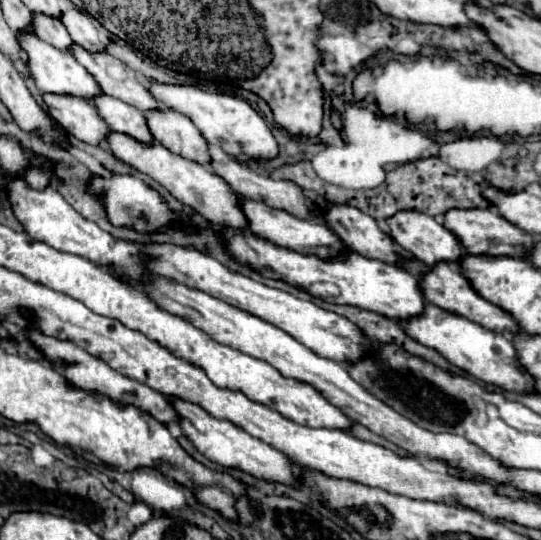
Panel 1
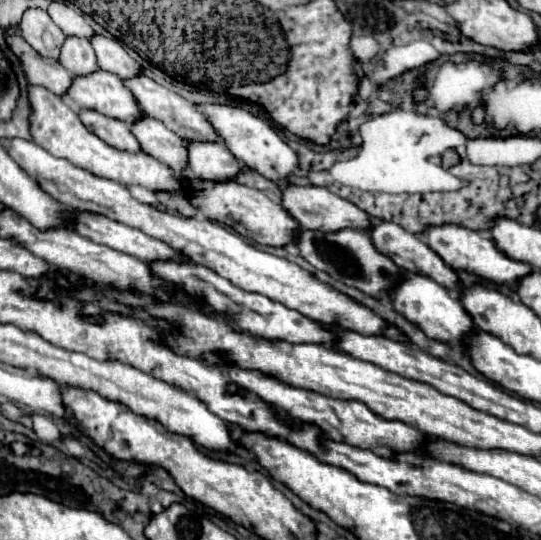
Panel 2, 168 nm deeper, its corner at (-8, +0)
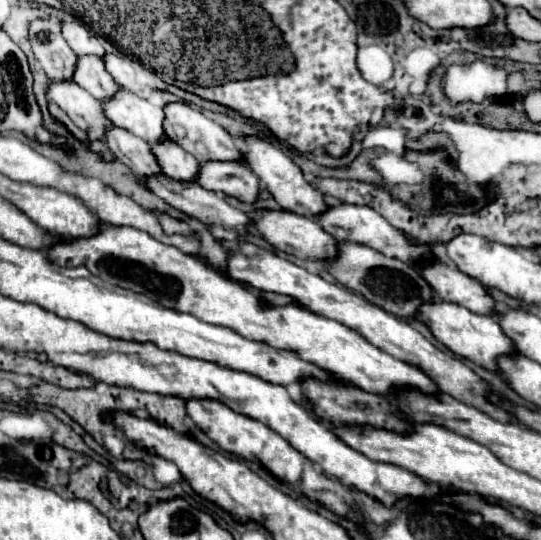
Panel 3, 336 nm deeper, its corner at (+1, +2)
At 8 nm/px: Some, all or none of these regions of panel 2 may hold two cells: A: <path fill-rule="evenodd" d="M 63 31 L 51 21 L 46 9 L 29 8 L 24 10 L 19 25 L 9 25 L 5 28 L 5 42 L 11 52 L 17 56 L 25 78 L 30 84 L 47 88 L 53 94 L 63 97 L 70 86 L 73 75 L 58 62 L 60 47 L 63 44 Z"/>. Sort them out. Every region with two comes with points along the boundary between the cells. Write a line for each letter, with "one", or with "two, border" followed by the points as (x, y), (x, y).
A: two, border (18, 25), (20, 35), (32, 47), (43, 56), (52, 57), (57, 60)

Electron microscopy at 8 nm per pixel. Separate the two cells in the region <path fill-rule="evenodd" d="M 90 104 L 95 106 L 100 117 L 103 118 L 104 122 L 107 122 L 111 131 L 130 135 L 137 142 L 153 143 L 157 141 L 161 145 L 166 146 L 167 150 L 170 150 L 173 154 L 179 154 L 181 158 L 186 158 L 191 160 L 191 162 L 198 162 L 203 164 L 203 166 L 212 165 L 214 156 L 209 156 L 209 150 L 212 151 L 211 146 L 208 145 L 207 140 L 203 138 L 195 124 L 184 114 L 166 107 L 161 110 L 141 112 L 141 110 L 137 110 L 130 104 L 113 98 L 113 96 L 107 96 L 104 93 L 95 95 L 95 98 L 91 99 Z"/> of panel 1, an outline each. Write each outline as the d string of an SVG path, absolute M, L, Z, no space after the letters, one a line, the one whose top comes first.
M102 93L95 95L90 104L95 106L100 117L111 128L111 131L130 135L137 142L153 143L153 134L148 130L144 112L126 104L113 96Z
M163 107L161 110L144 112L144 117L154 141L166 146L173 154L179 154L181 158L203 166L212 165L214 156L209 156L211 146L187 116Z

